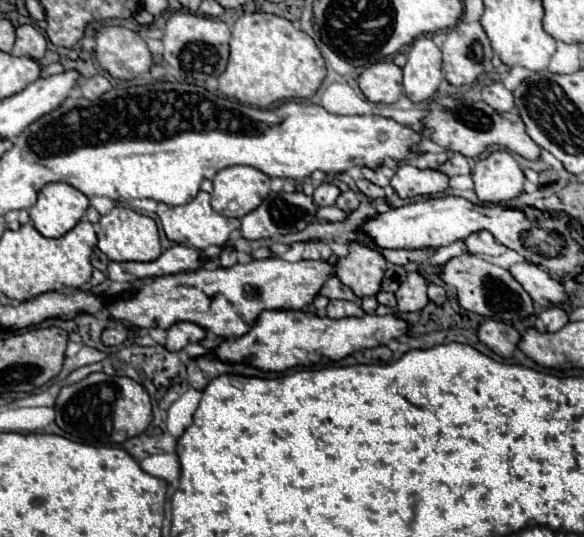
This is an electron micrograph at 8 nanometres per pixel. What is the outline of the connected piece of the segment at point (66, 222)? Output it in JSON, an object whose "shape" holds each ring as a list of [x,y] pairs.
{"shape":[[[48,183],[40,189],[38,201],[30,207],[32,225],[44,237],[62,237],[86,213],[90,199],[68,183]]]}

